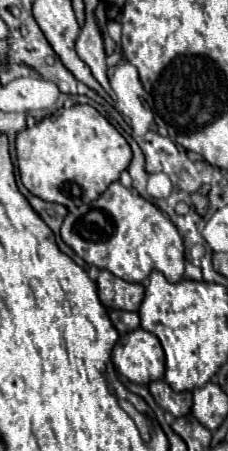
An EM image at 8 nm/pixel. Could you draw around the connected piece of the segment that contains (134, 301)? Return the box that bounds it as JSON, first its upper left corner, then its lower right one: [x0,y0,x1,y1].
[98,271,144,311]

